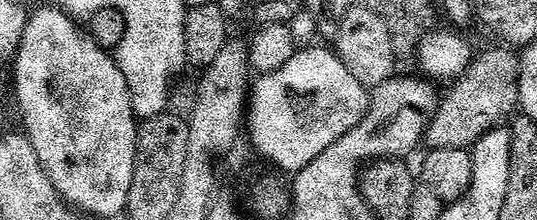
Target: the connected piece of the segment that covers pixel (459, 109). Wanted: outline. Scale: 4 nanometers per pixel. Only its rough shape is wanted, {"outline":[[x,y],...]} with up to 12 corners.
{"outline":[[478,53],[440,99],[428,149],[471,150],[519,108],[520,57]]}

